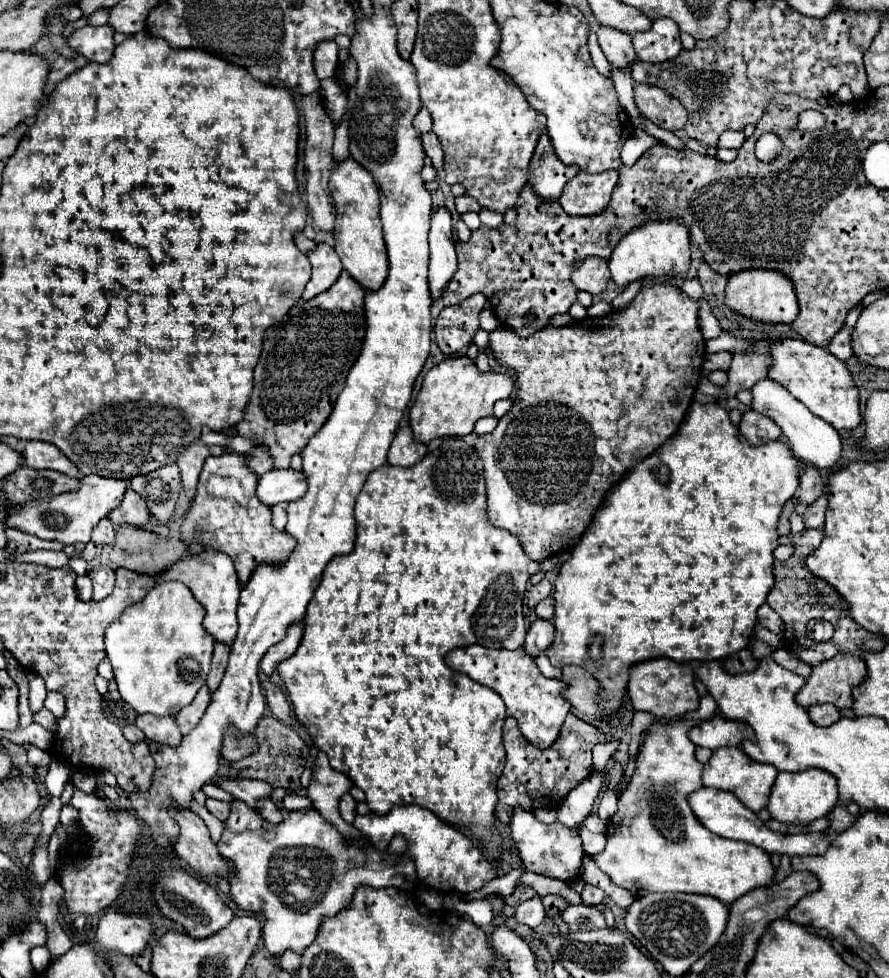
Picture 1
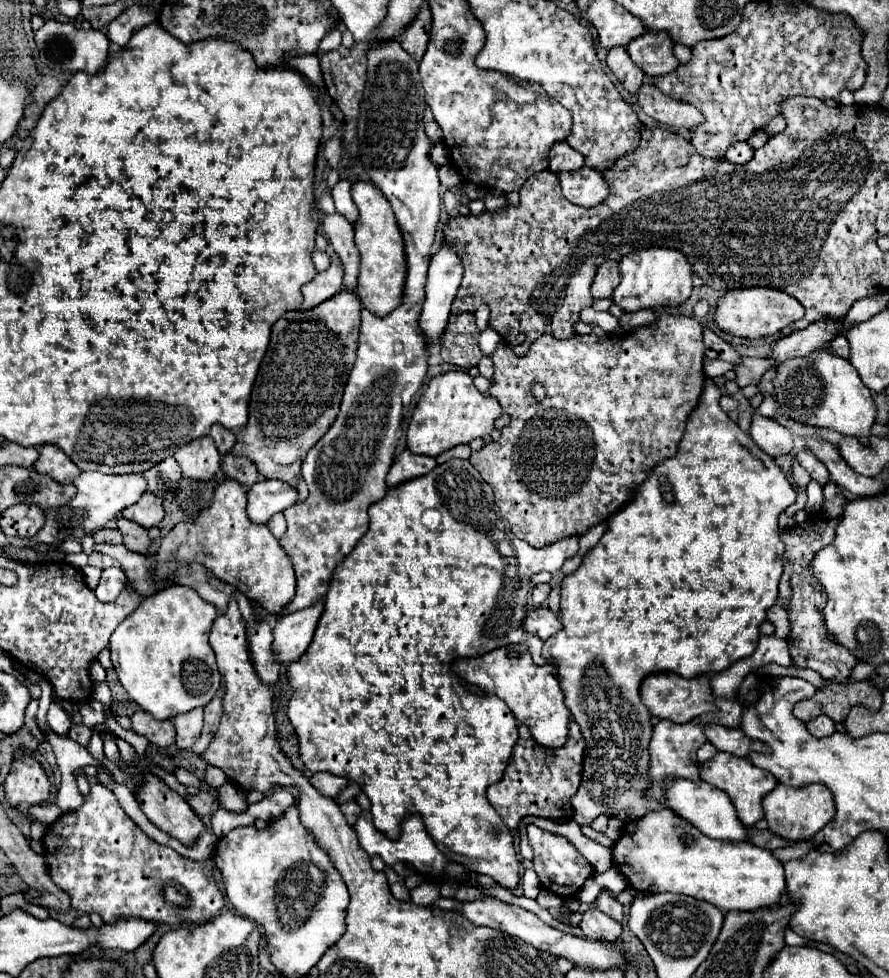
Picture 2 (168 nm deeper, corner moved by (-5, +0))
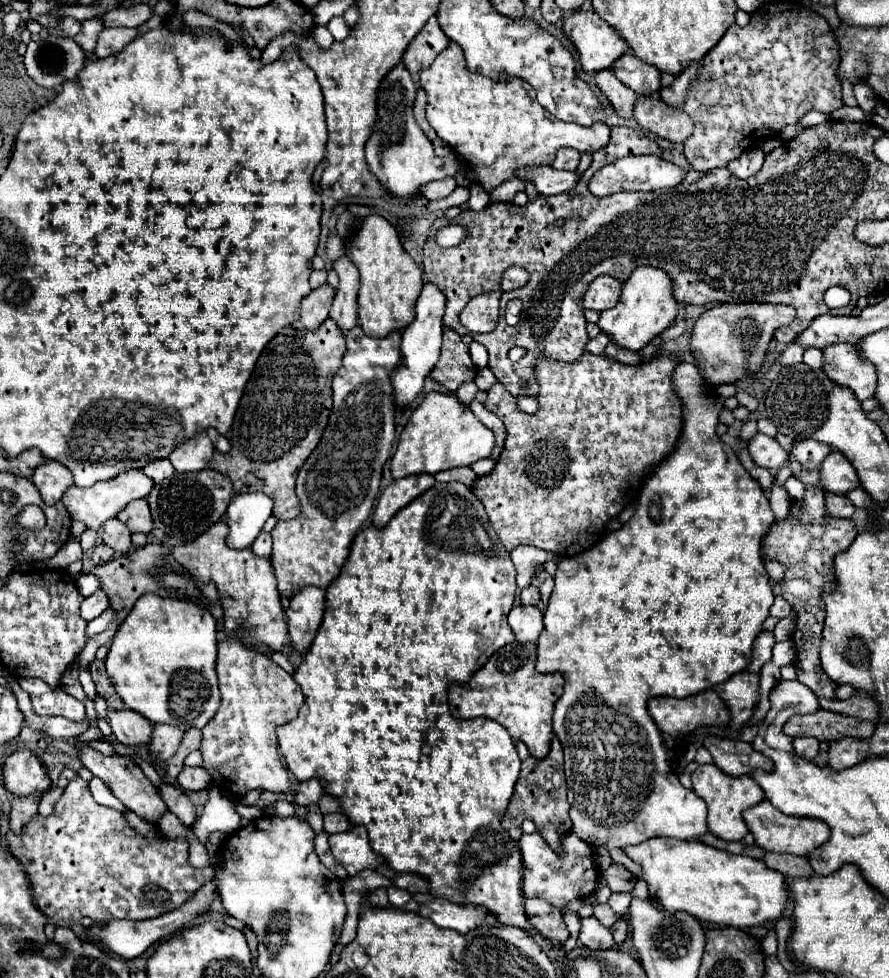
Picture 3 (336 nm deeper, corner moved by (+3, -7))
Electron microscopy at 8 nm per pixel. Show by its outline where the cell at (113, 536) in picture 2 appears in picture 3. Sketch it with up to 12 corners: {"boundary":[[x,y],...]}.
{"boundary":[[98,543],[92,551],[94,565],[104,565],[114,557],[108,545]]}

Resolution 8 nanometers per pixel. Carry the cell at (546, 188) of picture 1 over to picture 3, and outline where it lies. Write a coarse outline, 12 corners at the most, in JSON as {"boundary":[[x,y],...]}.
{"boundary":[[570,147],[558,149],[554,169],[576,171],[580,153]]}

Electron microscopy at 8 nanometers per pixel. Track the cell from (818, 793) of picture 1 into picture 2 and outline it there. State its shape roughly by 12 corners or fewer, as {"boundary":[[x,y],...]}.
{"boundary":[[778,784],[762,800],[768,828],[812,838],[834,818],[824,784]]}

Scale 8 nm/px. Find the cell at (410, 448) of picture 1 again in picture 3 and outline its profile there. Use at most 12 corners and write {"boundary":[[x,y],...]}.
{"boundary":[[410,475],[388,485],[372,525],[388,525],[400,507],[426,493],[432,475]]}

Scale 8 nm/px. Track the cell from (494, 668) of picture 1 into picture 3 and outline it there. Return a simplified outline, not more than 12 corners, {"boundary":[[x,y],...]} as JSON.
{"boundary":[[512,641],[466,685],[456,719],[486,717],[546,757],[560,673],[534,669],[536,645]]}

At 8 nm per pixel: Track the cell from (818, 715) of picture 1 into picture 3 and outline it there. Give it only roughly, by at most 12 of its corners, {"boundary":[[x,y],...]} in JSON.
{"boundary":[[796,737],[794,749],[802,759],[818,755],[814,737]]}

